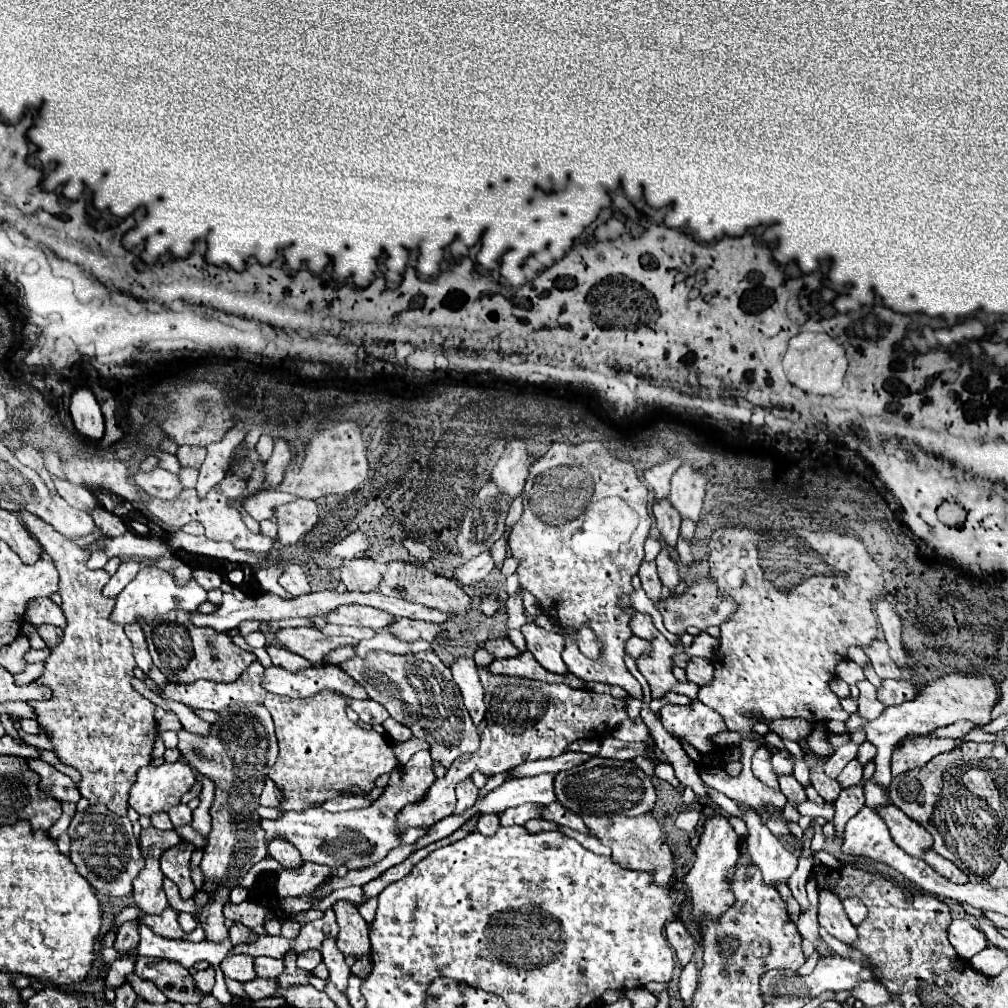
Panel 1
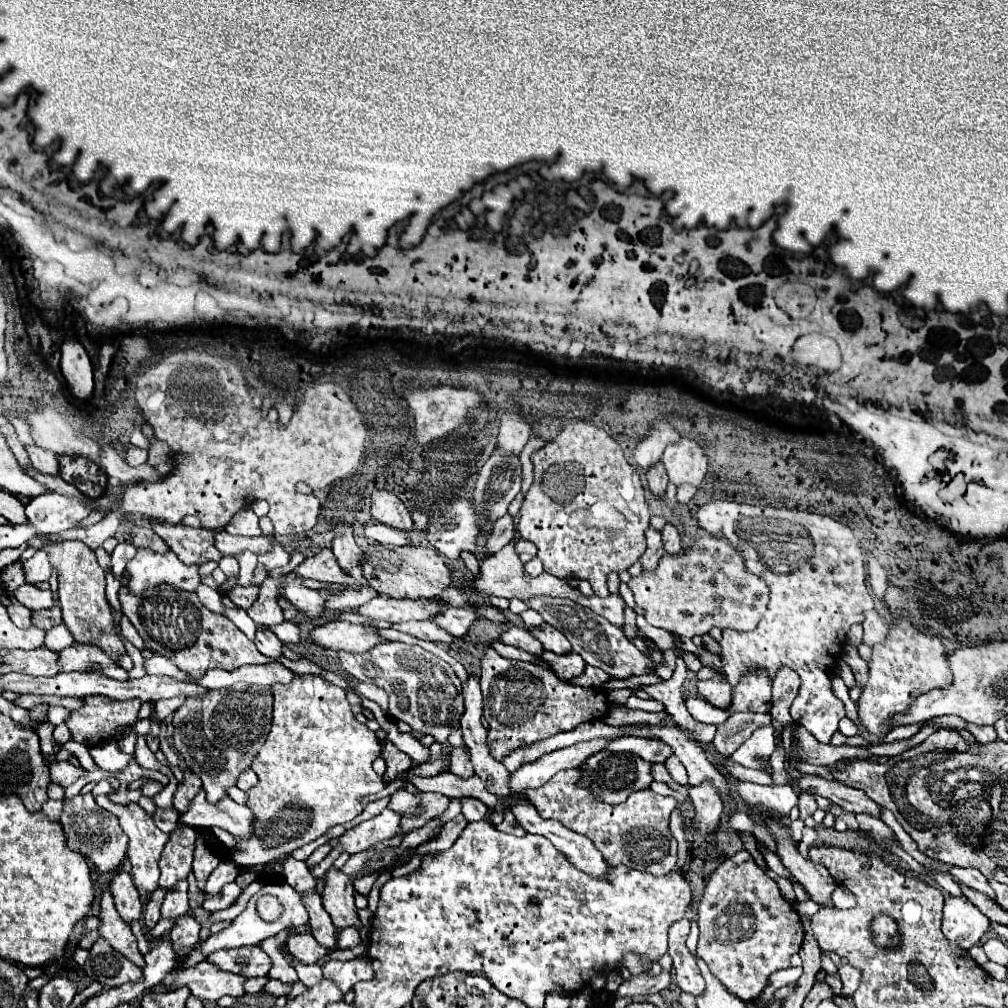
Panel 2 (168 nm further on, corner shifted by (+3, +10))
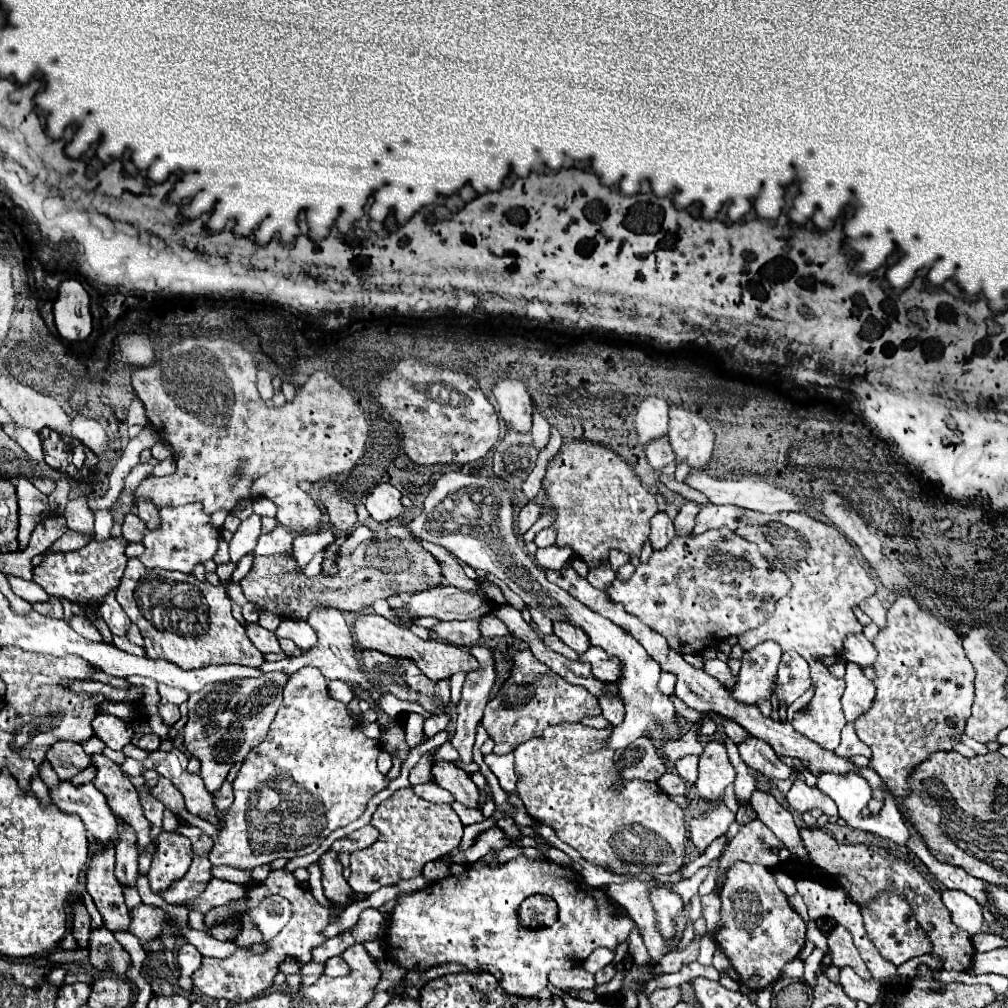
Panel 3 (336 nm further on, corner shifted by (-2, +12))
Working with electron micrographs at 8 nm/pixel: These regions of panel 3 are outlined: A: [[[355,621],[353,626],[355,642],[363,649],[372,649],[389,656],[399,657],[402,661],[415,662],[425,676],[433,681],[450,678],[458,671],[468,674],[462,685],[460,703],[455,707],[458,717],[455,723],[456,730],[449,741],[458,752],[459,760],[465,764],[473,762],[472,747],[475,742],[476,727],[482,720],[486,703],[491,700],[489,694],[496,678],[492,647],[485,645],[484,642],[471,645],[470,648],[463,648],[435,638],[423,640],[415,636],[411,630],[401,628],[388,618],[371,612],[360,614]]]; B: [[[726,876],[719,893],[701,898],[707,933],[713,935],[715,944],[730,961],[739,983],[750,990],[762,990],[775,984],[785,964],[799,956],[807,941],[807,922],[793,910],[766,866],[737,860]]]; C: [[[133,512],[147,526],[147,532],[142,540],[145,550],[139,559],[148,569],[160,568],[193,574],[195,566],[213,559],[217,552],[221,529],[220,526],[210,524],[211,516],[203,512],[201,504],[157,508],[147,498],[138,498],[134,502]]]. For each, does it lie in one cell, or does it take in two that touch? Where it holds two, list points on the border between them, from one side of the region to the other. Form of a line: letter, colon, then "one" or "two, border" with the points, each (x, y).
A: two, border (468, 648), (467, 650), (476, 660), (478, 666), (467, 673)
B: two, border (719, 893), (718, 922), (712, 932), (713, 934)
C: two, border (159, 508), (160, 525), (155, 529), (147, 530)

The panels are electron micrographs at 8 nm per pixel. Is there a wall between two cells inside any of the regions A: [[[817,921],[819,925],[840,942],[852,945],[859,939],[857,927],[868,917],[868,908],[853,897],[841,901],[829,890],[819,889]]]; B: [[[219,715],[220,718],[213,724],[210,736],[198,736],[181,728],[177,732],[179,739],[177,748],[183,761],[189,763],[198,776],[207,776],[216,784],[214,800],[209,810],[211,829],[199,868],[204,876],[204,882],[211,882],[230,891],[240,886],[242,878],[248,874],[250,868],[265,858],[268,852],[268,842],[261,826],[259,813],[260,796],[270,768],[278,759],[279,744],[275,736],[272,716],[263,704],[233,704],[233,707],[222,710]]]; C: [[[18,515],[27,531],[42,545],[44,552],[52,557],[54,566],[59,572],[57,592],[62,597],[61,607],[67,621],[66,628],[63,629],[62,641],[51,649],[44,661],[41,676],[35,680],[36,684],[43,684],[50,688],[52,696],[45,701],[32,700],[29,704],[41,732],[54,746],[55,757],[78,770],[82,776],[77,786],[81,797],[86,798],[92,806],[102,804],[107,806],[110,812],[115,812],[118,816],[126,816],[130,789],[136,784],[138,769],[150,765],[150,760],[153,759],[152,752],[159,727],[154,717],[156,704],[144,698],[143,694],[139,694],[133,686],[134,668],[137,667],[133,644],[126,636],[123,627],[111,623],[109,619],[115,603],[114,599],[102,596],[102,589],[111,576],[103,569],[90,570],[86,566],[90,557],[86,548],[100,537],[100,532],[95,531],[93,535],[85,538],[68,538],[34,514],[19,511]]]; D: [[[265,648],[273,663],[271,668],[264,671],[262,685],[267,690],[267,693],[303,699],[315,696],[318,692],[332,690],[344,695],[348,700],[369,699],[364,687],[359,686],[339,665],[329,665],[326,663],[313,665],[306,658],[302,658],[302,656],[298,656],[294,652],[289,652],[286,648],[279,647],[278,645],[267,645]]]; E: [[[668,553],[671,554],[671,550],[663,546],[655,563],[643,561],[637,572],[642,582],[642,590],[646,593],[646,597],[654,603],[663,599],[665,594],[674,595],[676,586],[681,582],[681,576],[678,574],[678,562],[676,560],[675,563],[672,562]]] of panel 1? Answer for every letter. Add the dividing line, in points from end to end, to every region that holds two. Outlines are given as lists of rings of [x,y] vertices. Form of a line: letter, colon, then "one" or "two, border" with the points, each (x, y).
A: two, border (842, 901), (841, 903), (847, 918), (856, 927)
B: one
C: one
D: two, border (273, 665), (293, 672), (305, 670), (312, 666)
E: two, border (655, 563), (657, 576), (662, 584), (664, 594)

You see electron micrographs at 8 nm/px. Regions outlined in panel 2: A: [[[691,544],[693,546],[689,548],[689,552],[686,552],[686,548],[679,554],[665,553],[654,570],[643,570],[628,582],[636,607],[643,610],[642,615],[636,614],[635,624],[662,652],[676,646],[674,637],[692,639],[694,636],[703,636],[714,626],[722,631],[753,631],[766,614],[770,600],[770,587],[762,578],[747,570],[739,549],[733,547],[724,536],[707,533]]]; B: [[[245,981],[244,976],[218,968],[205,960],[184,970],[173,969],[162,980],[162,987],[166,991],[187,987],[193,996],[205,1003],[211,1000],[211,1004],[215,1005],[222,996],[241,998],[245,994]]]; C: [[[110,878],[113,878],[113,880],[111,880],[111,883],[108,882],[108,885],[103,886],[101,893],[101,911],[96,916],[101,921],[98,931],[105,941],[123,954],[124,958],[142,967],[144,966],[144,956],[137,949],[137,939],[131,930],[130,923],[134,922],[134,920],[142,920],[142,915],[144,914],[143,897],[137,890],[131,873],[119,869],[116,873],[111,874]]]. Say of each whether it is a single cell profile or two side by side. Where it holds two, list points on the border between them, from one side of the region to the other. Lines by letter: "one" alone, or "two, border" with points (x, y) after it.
A: two, border (642, 614), (648, 623), (665, 629), (674, 636)
B: one
C: two, border (108, 884), (116, 911), (129, 924)

